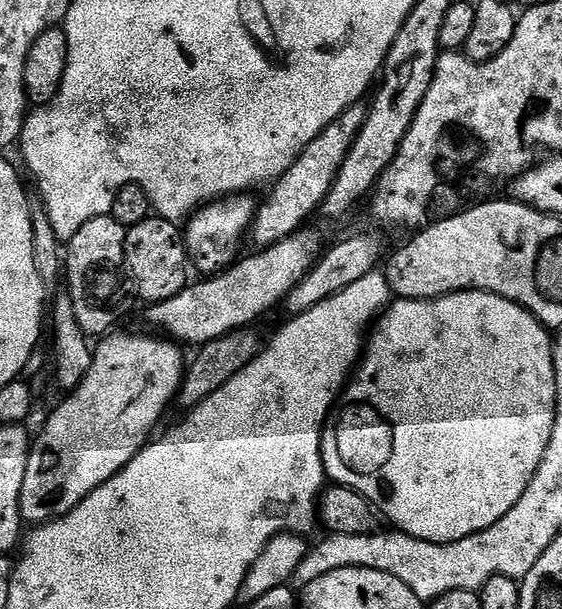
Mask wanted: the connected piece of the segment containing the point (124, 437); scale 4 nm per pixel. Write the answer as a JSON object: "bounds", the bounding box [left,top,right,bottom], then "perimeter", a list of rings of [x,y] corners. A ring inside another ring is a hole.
{"bounds":[19,331,185,527],"perimeter":[[[115,331],[110,335],[104,336],[102,340],[94,346],[89,375],[85,375],[85,379],[79,384],[78,389],[72,389],[64,396],[67,398],[48,415],[47,422],[44,423],[43,430],[40,431],[39,437],[37,433],[37,436],[32,440],[29,463],[25,467],[25,483],[21,483],[21,499],[19,500],[19,510],[21,511],[24,522],[26,522],[28,526],[38,527],[46,525],[48,521],[55,521],[58,517],[63,517],[69,511],[73,511],[73,507],[80,505],[90,493],[97,491],[97,487],[101,487],[101,483],[113,479],[142,451],[144,445],[152,440],[153,434],[151,434],[151,432],[158,427],[159,420],[163,417],[163,412],[170,407],[171,401],[173,405],[173,402],[178,398],[179,388],[183,385],[183,376],[185,374],[185,357],[183,361],[184,350],[169,339],[162,339],[163,341],[161,341],[137,333],[119,332],[120,331]]]}

